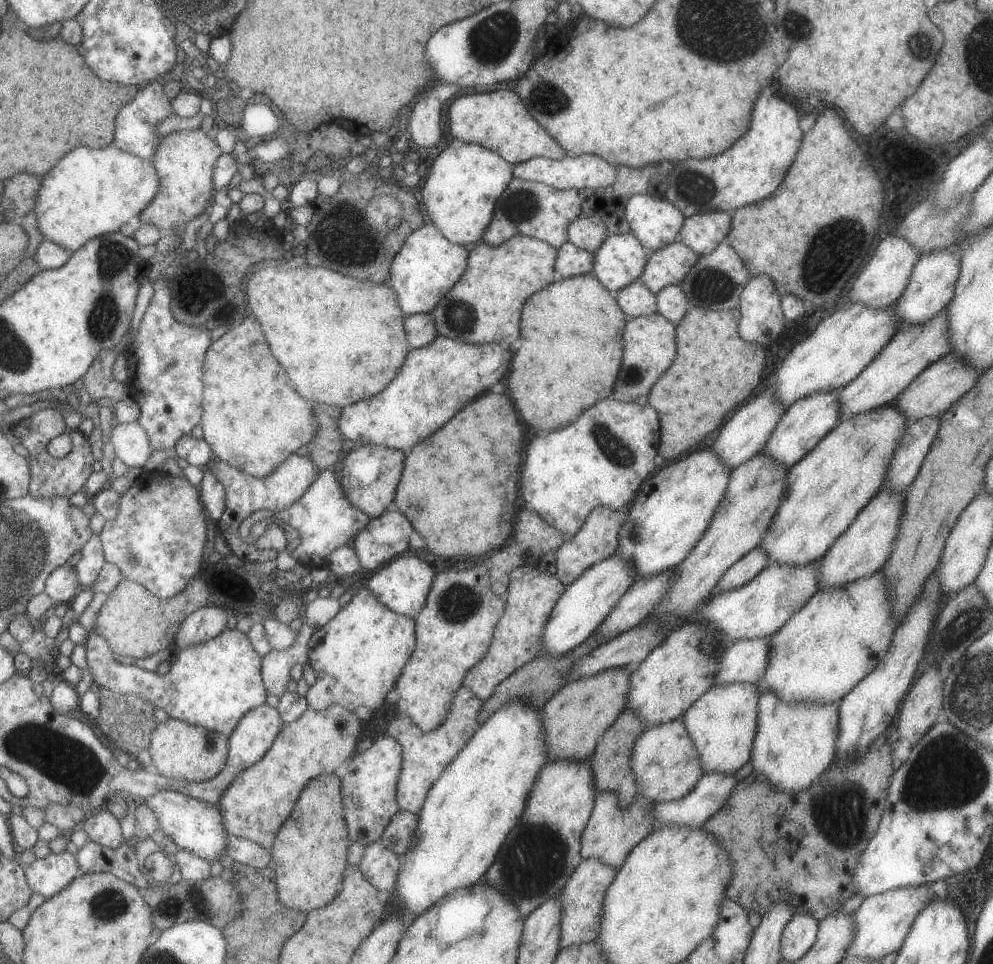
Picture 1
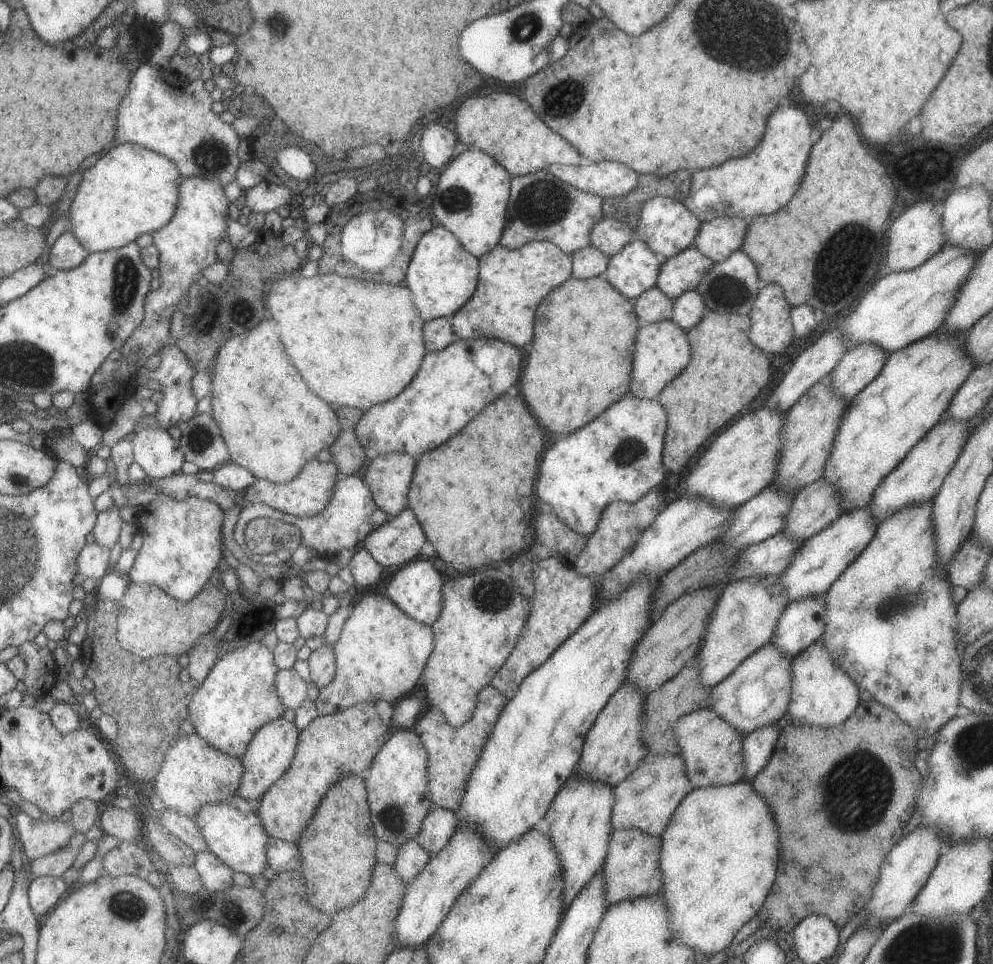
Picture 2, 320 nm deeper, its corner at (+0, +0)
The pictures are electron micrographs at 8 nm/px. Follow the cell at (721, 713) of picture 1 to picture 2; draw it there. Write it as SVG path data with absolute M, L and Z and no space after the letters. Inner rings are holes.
M771 642L764 645L711 688L709 707L743 736L755 728L776 723L786 714L790 704L791 662L792 658L780 652Z

